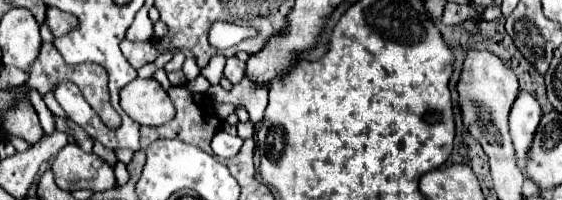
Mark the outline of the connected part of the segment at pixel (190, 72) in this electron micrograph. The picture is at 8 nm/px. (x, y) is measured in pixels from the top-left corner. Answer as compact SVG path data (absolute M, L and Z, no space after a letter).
M187 51L187 59L185 59L185 63L183 63L183 67L181 67L181 71L185 73L185 77L187 77L187 81L191 81L191 79L195 79L199 73L201 73L201 69L199 69L199 65L197 65L197 61L195 61L195 57Z

